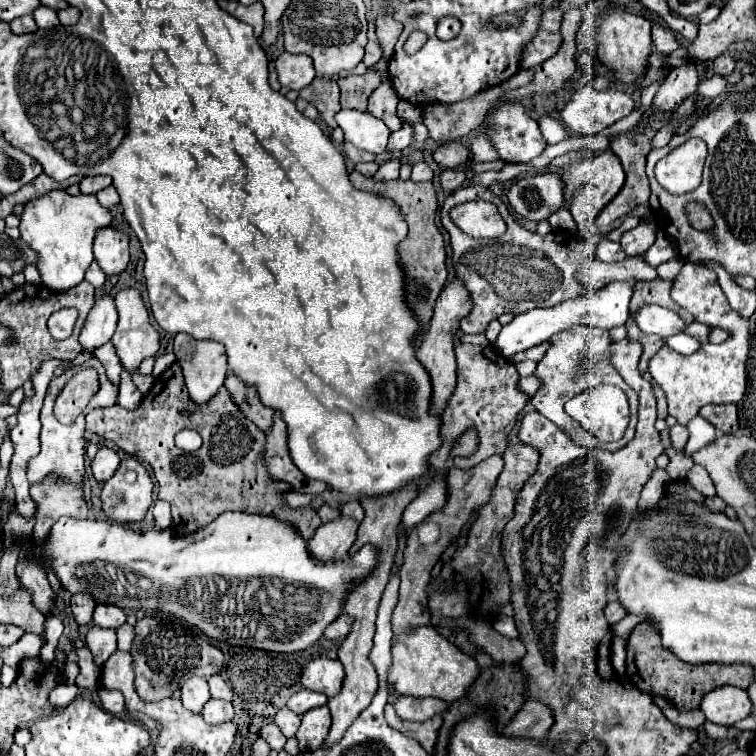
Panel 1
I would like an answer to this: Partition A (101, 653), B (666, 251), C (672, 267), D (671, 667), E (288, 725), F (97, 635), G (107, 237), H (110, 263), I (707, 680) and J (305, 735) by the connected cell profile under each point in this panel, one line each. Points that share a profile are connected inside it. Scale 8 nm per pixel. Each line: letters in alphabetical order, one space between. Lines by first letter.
A F
B
C
D I
E
G H
J

